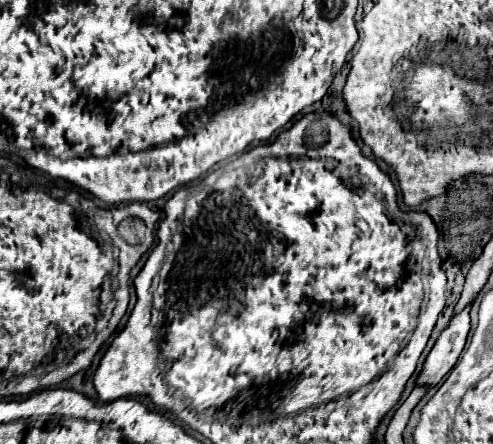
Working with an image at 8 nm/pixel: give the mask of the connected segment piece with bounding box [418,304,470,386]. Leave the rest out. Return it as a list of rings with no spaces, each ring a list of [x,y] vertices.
[[[470,304],[462,312],[454,314],[448,326],[440,332],[434,348],[426,358],[418,384],[436,386],[452,370],[460,352],[464,350],[468,332],[470,332]]]

